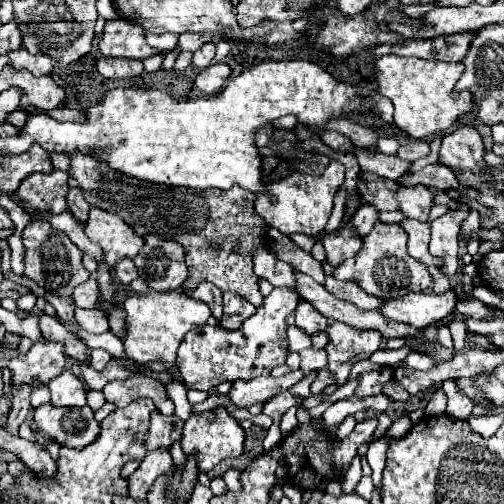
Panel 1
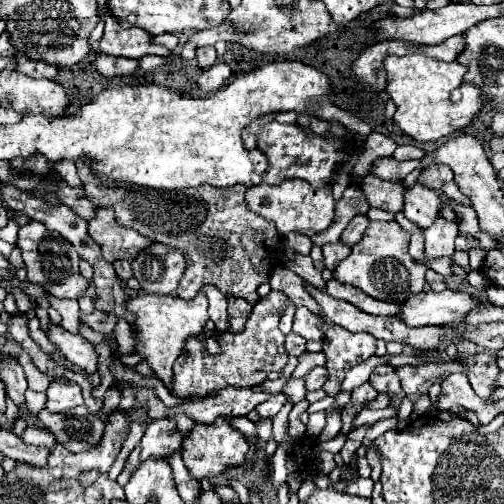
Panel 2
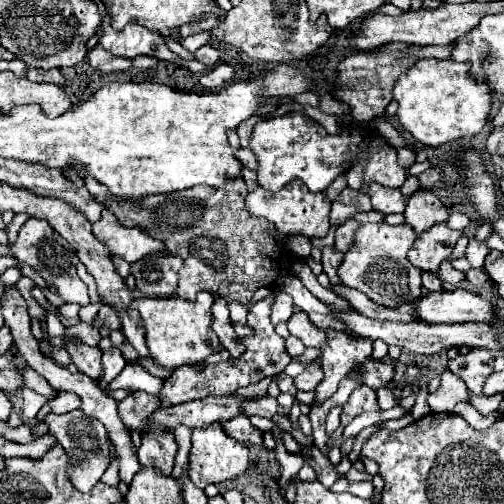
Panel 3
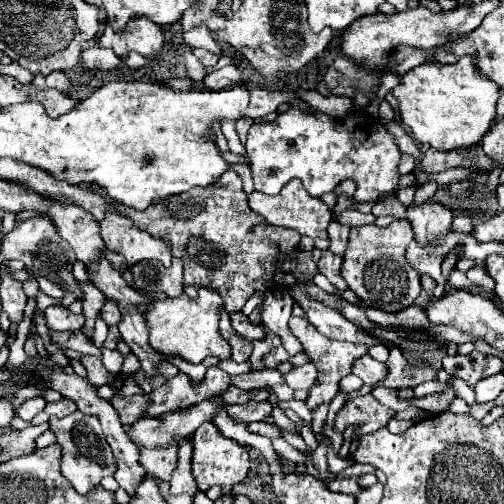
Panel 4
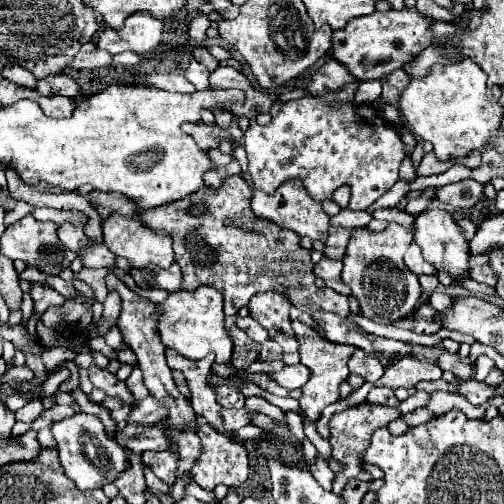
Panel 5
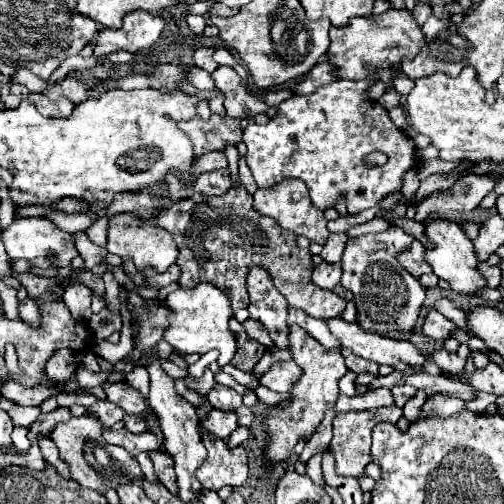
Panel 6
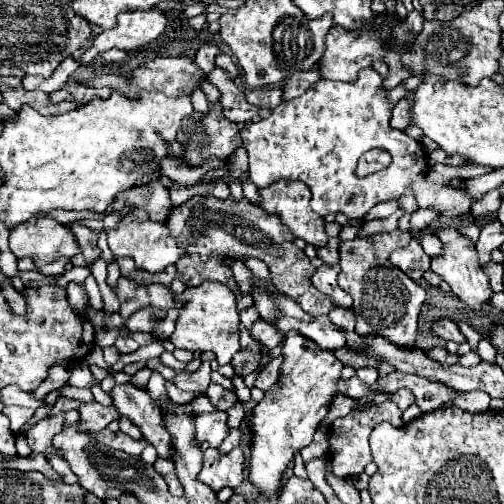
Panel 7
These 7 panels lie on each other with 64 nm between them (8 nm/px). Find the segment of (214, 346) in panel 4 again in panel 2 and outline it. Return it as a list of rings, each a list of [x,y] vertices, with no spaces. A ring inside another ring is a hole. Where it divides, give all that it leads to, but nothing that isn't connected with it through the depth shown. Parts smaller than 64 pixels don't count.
[[[142,294],[134,296],[126,302],[128,312],[136,316],[132,330],[136,348],[134,354],[140,354],[146,358],[146,362],[152,366],[156,376],[168,386],[172,392],[172,366],[178,354],[184,348],[184,342],[188,336],[198,336],[202,328],[208,322],[208,300],[206,296],[198,294],[192,300],[184,300],[180,296],[156,296],[156,294]]]

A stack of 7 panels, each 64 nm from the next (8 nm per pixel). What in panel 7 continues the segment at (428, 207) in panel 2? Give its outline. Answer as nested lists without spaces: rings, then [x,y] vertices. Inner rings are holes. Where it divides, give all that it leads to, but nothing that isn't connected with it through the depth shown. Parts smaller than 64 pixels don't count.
[[[444,228],[444,230],[438,230],[436,232],[438,240],[442,242],[442,254],[440,256],[434,256],[432,258],[432,270],[436,274],[440,274],[452,288],[452,292],[462,298],[470,308],[474,310],[482,310],[482,306],[490,300],[492,296],[492,290],[490,290],[490,284],[488,284],[488,276],[482,272],[482,266],[478,262],[478,256],[476,256],[476,248],[474,248],[474,242],[470,242],[466,236],[462,236],[458,230],[454,228]]]

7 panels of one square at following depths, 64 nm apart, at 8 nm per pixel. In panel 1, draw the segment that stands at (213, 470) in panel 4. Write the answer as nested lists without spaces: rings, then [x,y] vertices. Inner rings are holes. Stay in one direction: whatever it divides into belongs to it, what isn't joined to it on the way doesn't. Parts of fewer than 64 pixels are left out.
[[[218,406],[210,412],[200,412],[200,414],[192,414],[186,422],[184,422],[184,434],[182,434],[182,448],[186,454],[196,454],[198,460],[198,468],[202,472],[212,470],[220,460],[224,458],[238,458],[242,454],[244,448],[244,430],[238,424],[236,418],[232,418],[228,414],[228,410],[224,406]]]

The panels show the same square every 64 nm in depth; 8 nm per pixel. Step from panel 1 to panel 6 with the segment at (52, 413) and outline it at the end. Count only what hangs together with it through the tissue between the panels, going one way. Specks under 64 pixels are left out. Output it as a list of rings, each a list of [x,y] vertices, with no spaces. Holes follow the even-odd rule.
[[[84,414],[78,418],[72,416],[68,422],[58,424],[52,430],[52,440],[60,450],[60,458],[68,464],[72,480],[76,480],[82,488],[90,488],[104,494],[110,486],[116,488],[120,484],[128,484],[134,476],[142,476],[142,470],[134,456],[130,456],[120,446],[104,444],[100,436],[102,436],[102,424],[90,414]]]

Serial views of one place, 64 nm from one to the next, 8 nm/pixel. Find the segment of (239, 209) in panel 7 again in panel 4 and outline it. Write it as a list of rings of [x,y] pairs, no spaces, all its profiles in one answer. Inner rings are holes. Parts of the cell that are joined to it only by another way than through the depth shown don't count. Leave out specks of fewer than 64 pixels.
[[[234,171],[224,172],[214,186],[192,188],[188,192],[182,192],[180,196],[168,196],[168,200],[158,200],[156,204],[152,204],[152,208],[146,208],[146,222],[144,222],[144,212],[142,212],[142,222],[134,222],[134,224],[140,230],[146,230],[148,234],[170,244],[172,256],[182,258],[184,294],[194,298],[198,288],[208,288],[224,298],[224,306],[230,314],[242,310],[246,300],[258,290],[268,292],[276,286],[288,288],[290,284],[306,290],[304,282],[318,274],[312,254],[298,250],[300,234],[296,230],[276,228],[272,224],[266,224],[262,216],[254,214],[248,208],[248,196],[244,192],[242,179]]]

